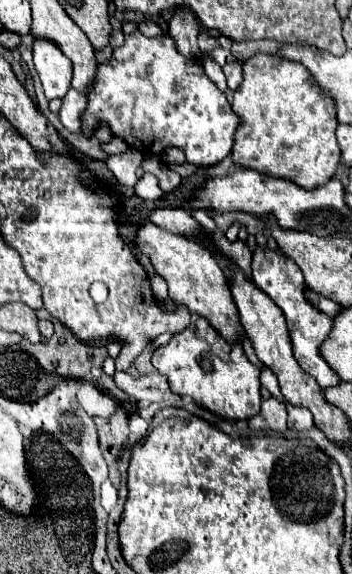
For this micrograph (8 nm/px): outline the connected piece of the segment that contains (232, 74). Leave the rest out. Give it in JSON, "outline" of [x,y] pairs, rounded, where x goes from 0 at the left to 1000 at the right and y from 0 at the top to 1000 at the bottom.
{"outline":[[[673,106],[668,113],[639,113],[639,117],[634,117],[634,127],[639,127],[639,134],[645,134],[651,155],[668,159],[668,155],[679,152],[685,138],[690,138],[690,131],[685,131],[685,106]]]}

